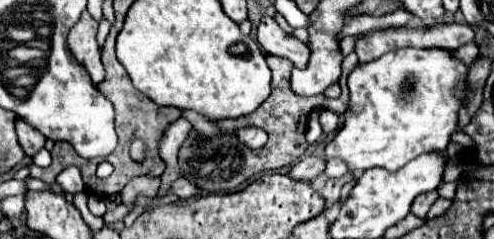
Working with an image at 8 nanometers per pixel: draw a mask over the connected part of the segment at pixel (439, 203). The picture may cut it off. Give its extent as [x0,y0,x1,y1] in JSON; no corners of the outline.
[428,197,452,219]

